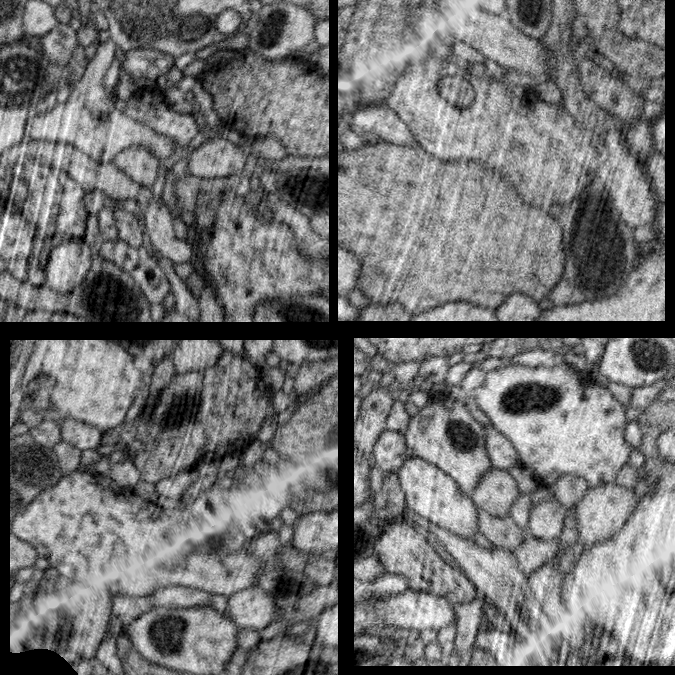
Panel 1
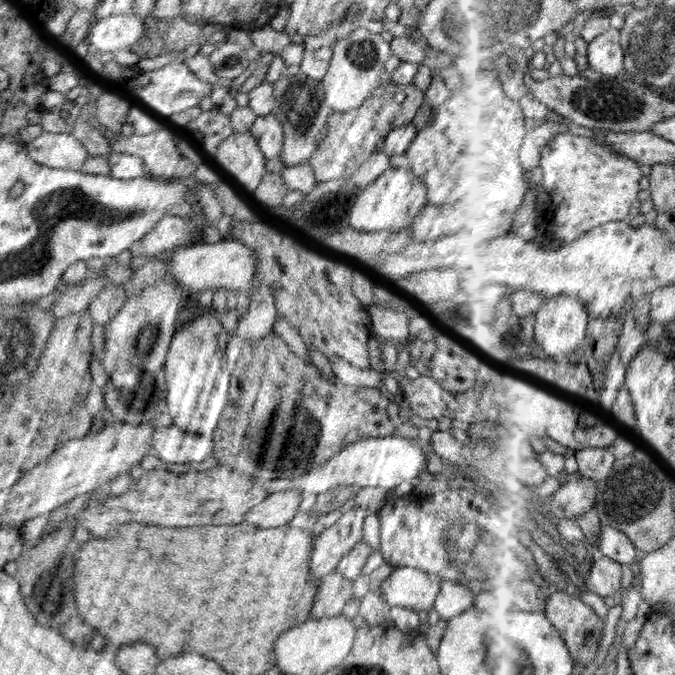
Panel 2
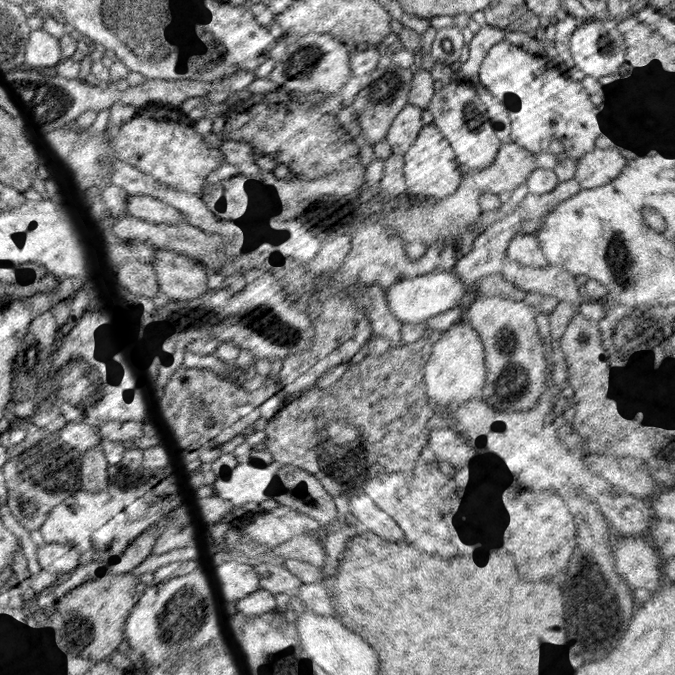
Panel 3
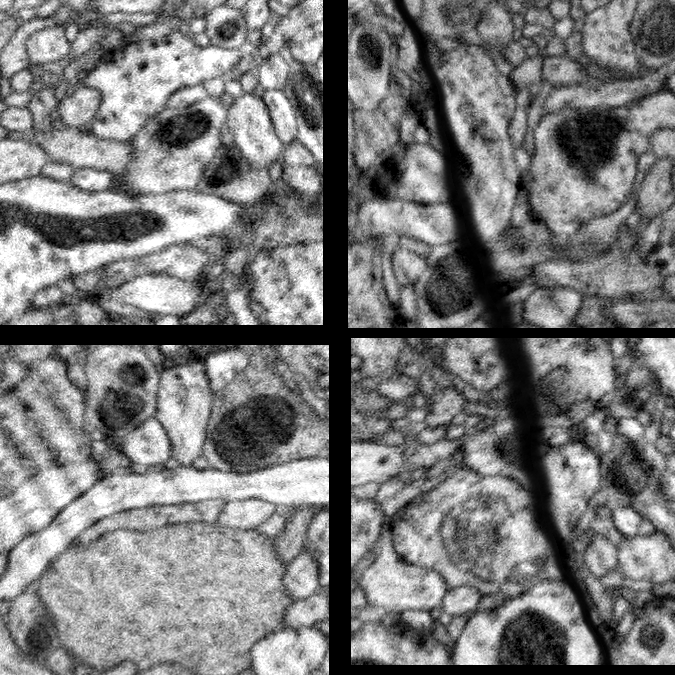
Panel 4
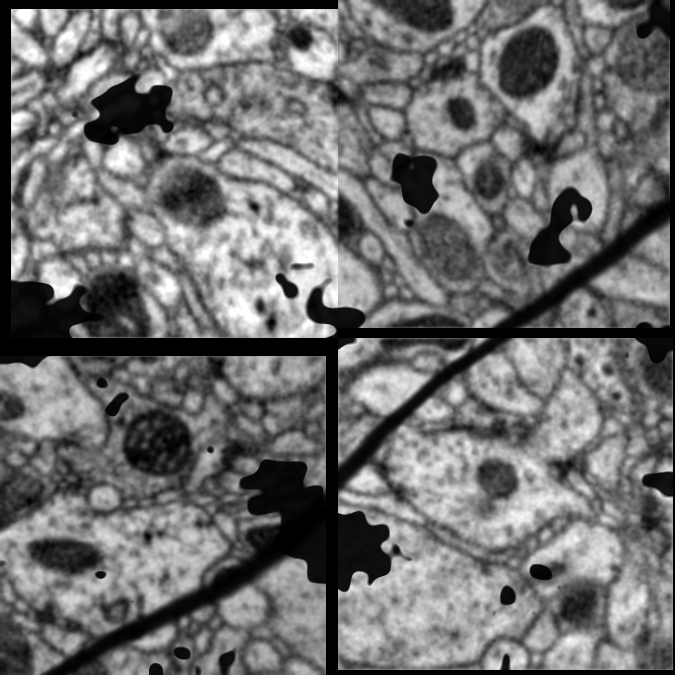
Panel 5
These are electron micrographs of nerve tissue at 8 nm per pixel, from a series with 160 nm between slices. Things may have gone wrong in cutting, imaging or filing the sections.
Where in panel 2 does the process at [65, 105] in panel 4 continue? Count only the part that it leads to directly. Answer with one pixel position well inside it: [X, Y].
[113, 105]

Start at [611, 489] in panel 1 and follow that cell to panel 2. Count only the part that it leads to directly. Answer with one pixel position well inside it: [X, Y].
[57, 151]

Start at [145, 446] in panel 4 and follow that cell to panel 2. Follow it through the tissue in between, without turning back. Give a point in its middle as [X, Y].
[170, 445]

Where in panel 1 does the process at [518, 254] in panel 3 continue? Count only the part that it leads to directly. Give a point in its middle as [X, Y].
[546, 588]

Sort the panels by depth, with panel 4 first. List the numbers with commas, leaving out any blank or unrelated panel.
4, 2, 3, 1, 5

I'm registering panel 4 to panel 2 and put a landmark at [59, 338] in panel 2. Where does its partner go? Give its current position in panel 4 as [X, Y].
[54, 369]

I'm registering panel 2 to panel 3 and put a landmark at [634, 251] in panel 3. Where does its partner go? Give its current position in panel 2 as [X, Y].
[38, 234]

